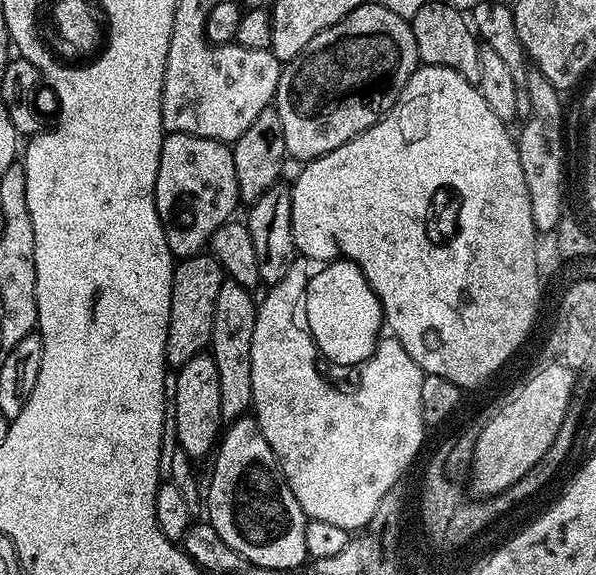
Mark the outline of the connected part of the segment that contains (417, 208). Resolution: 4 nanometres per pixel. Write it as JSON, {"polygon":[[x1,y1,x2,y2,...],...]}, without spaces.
{"polygon":[[423,65,416,68,415,74,411,76,405,83,405,87,401,91,401,95,395,100,392,109,384,113,379,121,373,127,369,127,365,131,361,131,353,139,349,139,349,143,341,143,341,147,337,147,333,151,329,151,320,157,314,157,311,161,306,162,302,166,303,169,295,177,295,182,290,182,291,190,291,234,295,240,295,248,300,254,309,259,313,259,317,263,328,263,346,259,351,261,357,267,361,267,361,271,365,275,365,279,371,284,371,290,377,295,377,299,383,304,383,319,386,328,391,328,391,333,396,337,398,348,404,349,408,355,415,360,423,369,424,374,432,373,433,375,441,375,441,379,449,379,449,383,466,387,466,385,479,385,486,377,491,377,515,352,519,349,519,344,526,339,531,333,531,324,535,321,535,312,539,309,539,288,541,282,538,277,537,259,535,258,535,245,537,242,537,230,534,225,533,211,530,205,529,190,525,185,524,172,521,171,521,163,518,162,518,147,516,138,510,133,508,126,501,120,497,119,497,115,493,115,493,111,489,111,489,103,485,103,485,99,481,99,478,88,472,82,465,80,462,75,452,69,446,69,440,65]]}

